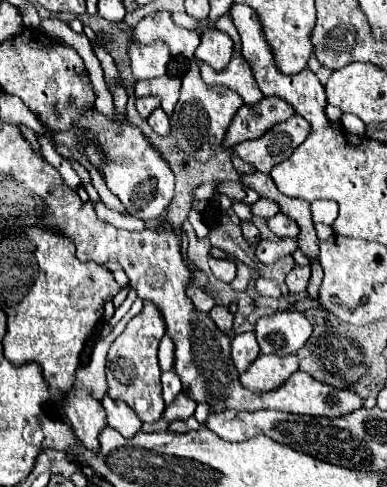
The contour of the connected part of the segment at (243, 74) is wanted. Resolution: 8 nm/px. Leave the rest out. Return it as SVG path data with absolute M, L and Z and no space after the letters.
M236 53L232 57L228 69L224 69L222 73L216 73L212 67L208 67L202 61L200 61L200 73L202 73L202 79L208 85L226 85L228 89L234 89L246 105L257 103L263 97L262 91L260 91L254 77L252 77L250 67Z

